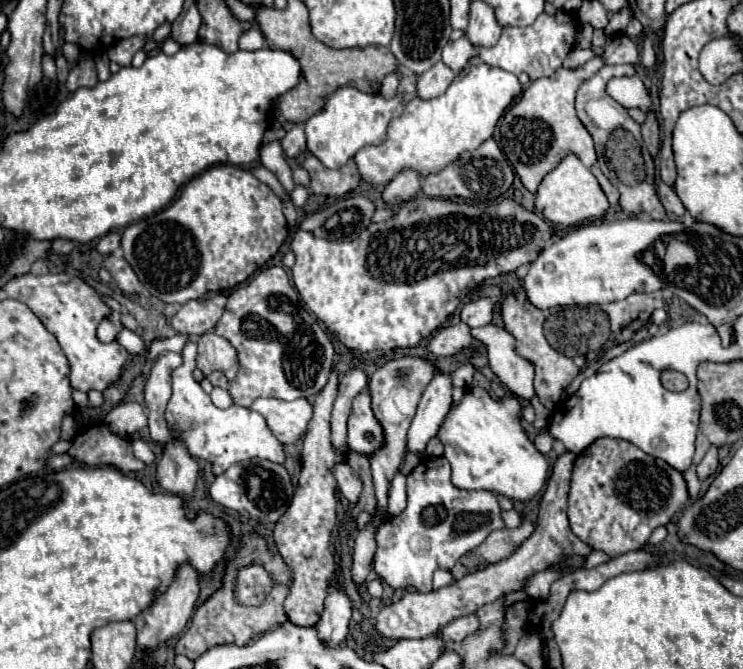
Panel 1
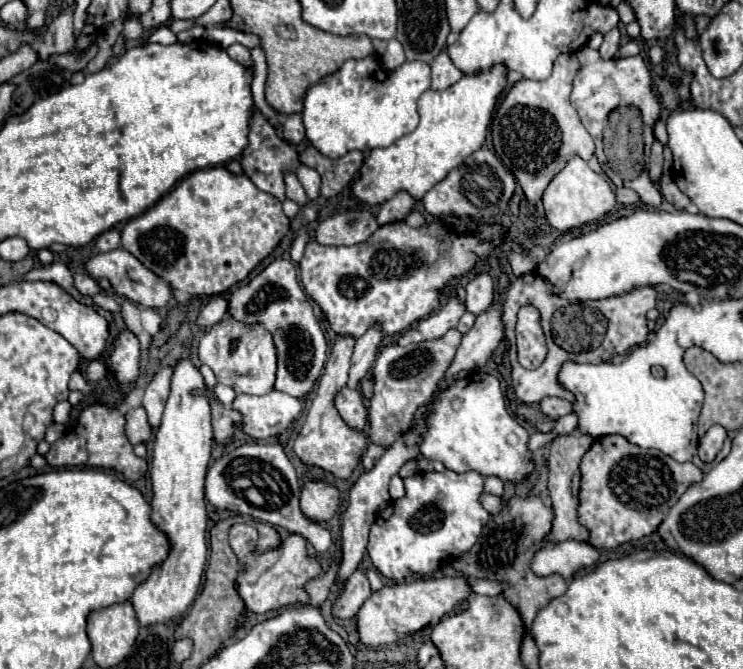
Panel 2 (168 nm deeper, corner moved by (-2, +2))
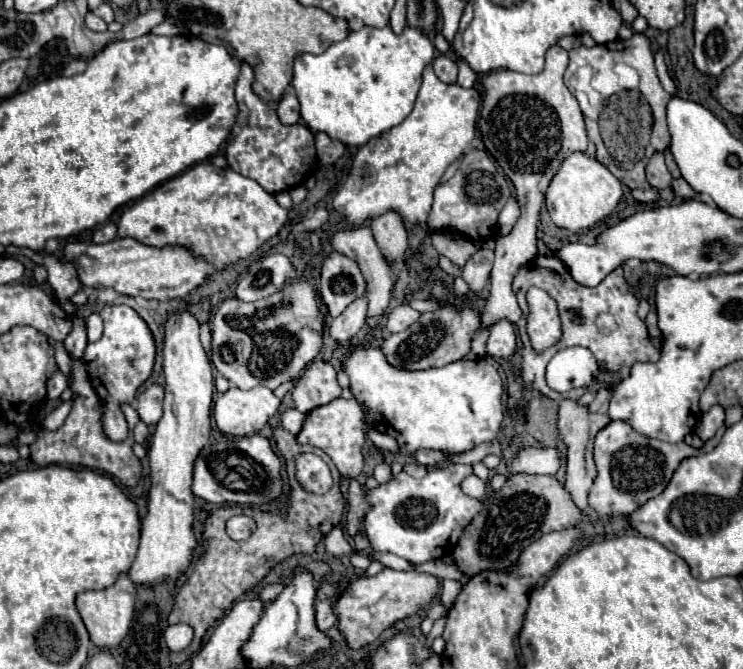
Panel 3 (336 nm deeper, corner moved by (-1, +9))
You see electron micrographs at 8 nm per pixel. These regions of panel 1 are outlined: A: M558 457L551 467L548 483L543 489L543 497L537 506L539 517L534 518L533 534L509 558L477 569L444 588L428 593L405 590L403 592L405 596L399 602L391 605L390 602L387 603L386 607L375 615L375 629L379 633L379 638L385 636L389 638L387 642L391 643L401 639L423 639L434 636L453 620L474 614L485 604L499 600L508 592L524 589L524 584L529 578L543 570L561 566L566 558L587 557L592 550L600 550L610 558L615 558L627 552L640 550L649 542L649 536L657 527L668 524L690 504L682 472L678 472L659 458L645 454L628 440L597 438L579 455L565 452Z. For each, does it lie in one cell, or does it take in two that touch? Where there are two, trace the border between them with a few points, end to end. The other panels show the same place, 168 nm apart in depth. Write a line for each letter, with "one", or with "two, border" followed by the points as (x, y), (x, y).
A: two, border (576, 455), (569, 479), (567, 521), (570, 529), (592, 549)

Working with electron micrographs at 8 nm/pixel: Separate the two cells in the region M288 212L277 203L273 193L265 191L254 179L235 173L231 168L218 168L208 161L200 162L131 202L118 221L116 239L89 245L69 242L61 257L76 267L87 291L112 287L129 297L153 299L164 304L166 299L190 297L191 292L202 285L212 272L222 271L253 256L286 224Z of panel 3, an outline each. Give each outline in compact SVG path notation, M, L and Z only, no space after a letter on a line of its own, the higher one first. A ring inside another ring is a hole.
M208 161L200 162L131 202L118 221L117 237L130 237L158 249L182 247L189 250L195 259L205 259L212 272L217 272L253 256L286 224L288 212L277 203L273 193L265 191L254 179L235 173L231 168L218 168Z
M117 237L109 243L89 245L81 242L69 242L65 245L61 257L70 261L84 289L113 288L126 296L158 300L164 304L166 299L182 299L190 297L191 292L205 282L212 273L205 259L195 259L189 250L182 247L150 247L130 237Z

